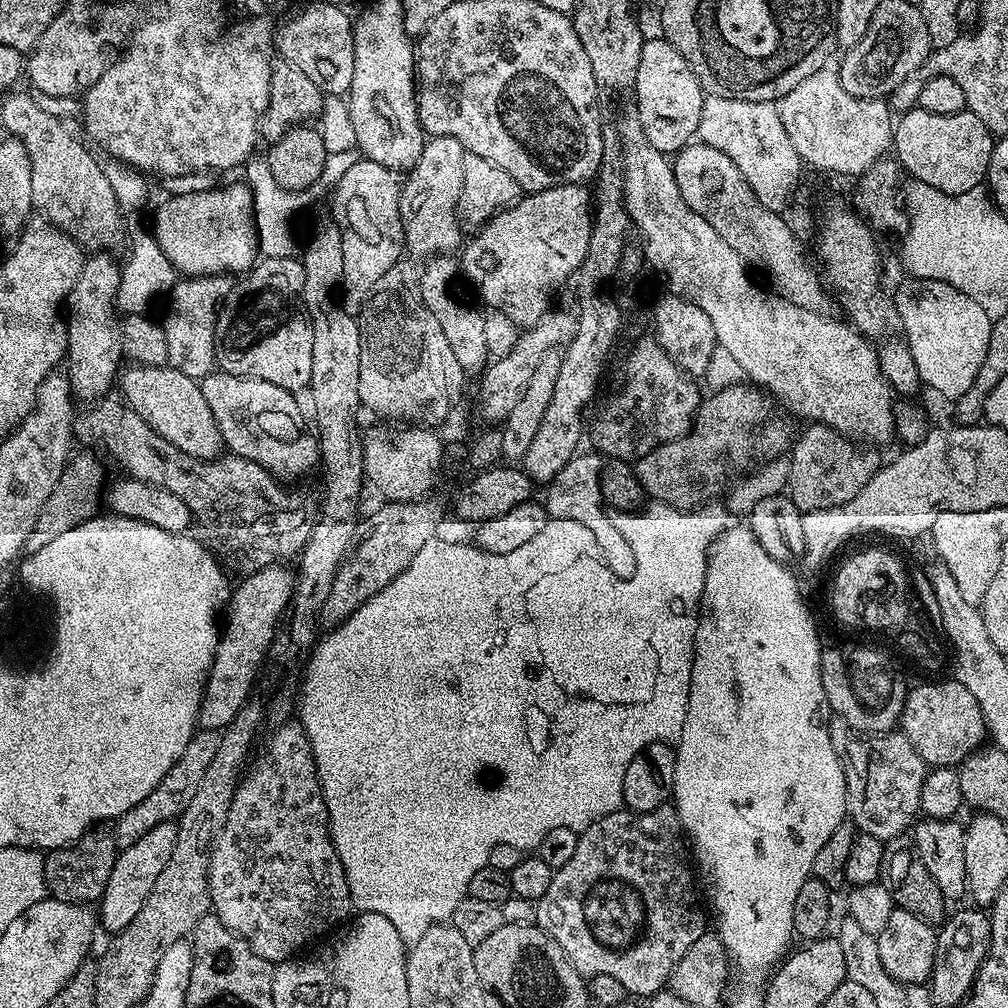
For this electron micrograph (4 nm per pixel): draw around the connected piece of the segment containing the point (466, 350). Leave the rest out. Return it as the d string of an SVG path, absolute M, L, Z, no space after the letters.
M451 255L434 256L423 265L418 275L420 301L438 318L438 326L442 326L442 334L450 341L450 350L454 350L454 359L466 374L483 373L490 363L490 355L486 346L484 316L474 309L467 308L458 297L452 293L452 279L458 276L458 264Z

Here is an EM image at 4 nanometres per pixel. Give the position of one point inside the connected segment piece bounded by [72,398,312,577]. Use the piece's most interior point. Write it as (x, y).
(250, 522)

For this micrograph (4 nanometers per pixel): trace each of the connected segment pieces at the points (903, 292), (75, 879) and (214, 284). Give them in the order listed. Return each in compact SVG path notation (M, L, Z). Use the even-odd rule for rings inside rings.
M906 280L894 292L903 339L914 358L914 366L918 366L921 381L938 395L945 396L948 402L954 402L966 394L966 390L974 386L974 378L978 378L978 370L990 346L993 319L969 295L944 281Z
M89 830L73 844L67 844L65 848L53 848L45 855L45 886L51 899L88 906L104 895L106 882L110 882L110 870L114 870L118 849L115 835L111 831L96 831L100 830Z
M209 274L180 278L171 285L170 295L167 297L168 313L162 317L166 334L167 367L180 370L182 374L194 378L197 382L212 375L216 368L216 317L224 297L231 292L233 283L231 275Z

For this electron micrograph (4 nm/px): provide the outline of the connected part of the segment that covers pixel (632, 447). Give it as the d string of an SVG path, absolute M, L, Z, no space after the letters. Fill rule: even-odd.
M652 338L640 340L633 346L624 376L628 381L601 410L592 428L592 440L605 457L635 462L666 442L682 439L692 428L702 395L692 385L695 383L681 372Z

